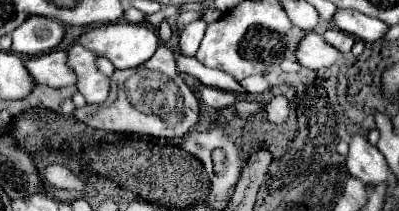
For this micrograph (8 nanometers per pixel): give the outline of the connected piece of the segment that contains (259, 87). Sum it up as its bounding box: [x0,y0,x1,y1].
[239,75,273,93]

